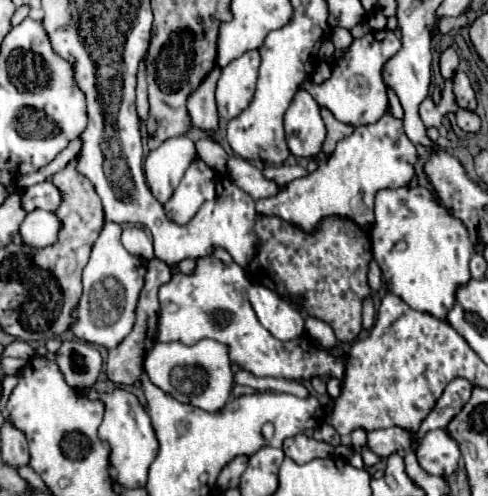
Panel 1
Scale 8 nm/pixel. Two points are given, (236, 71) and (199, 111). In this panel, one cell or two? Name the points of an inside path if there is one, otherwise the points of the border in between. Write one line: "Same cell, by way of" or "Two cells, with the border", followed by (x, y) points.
Two cells, with the border (221, 68), (220, 78), (218, 79), (217, 87), (215, 90), (217, 110), (221, 119)

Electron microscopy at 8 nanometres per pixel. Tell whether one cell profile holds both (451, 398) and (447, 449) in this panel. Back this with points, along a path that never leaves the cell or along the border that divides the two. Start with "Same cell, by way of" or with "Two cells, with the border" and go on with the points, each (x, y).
Two cells, with the border (416, 441), (422, 440), (424, 438), (424, 435), (428, 431), (436, 429), (445, 429)

